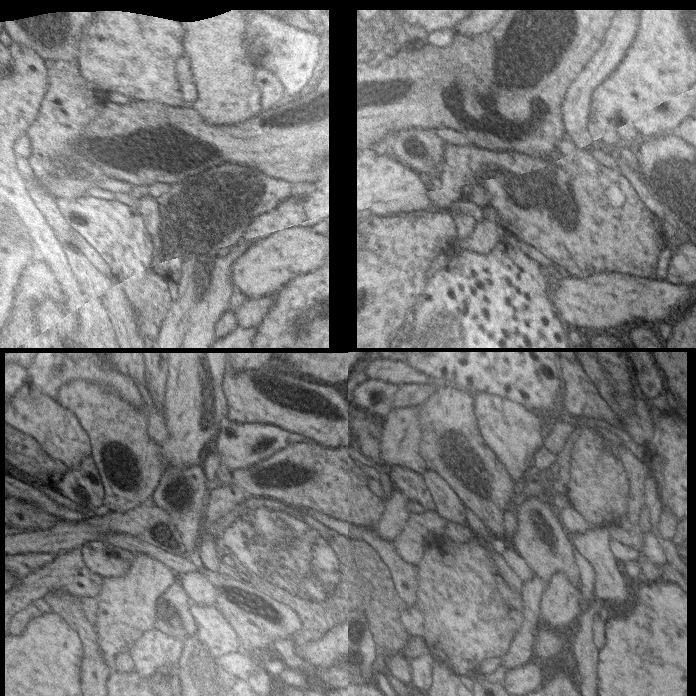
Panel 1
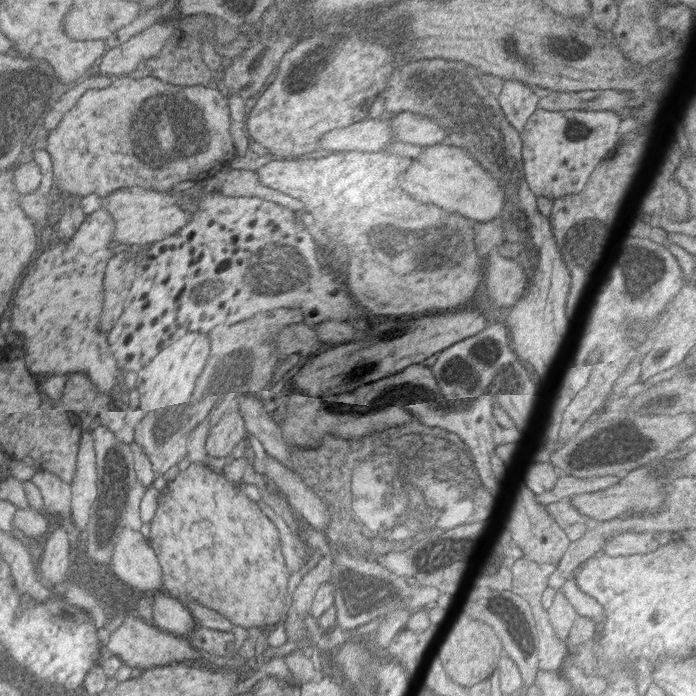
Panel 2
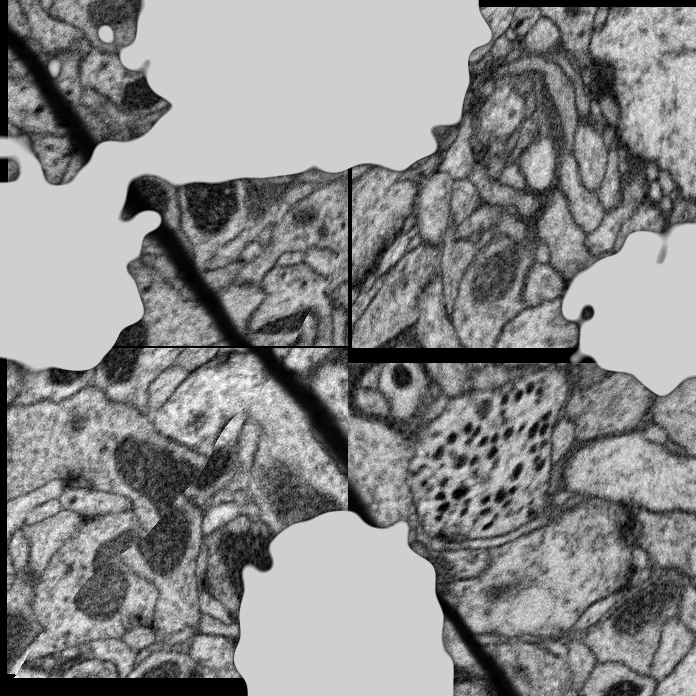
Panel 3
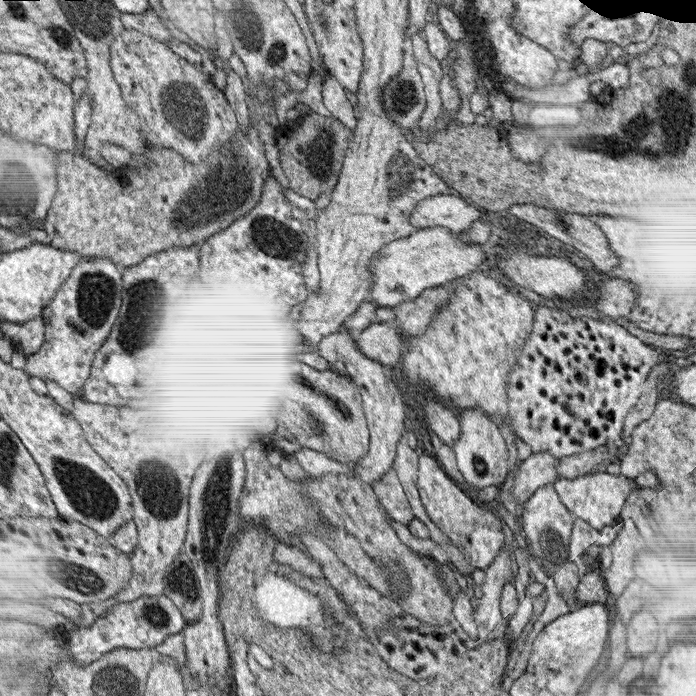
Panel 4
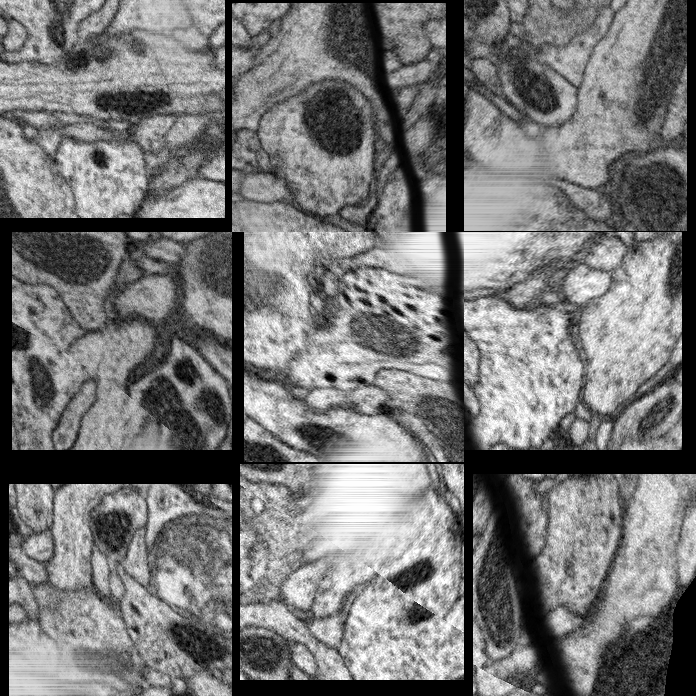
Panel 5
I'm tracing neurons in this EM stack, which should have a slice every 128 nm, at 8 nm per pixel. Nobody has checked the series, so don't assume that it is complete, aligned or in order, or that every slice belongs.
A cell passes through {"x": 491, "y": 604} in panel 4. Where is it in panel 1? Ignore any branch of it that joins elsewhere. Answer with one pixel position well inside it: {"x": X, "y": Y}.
{"x": 392, "y": 523}

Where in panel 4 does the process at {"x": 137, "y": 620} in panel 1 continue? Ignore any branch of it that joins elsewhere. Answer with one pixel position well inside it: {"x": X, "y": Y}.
{"x": 166, "y": 695}

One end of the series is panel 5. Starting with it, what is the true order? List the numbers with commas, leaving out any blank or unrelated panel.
5, 2, 1, 3, 4

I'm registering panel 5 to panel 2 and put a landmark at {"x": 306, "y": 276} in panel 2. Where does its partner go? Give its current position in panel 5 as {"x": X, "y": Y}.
{"x": 367, "y": 342}

